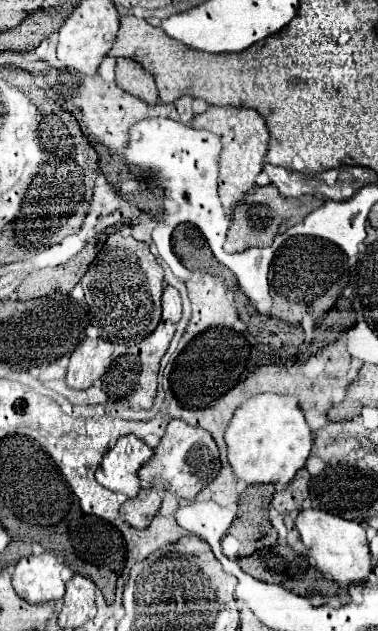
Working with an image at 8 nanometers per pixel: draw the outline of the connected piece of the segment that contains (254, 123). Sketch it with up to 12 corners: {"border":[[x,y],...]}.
{"border":[[210,105],[196,129],[222,141],[220,201],[254,187],[268,129],[254,109]]}

